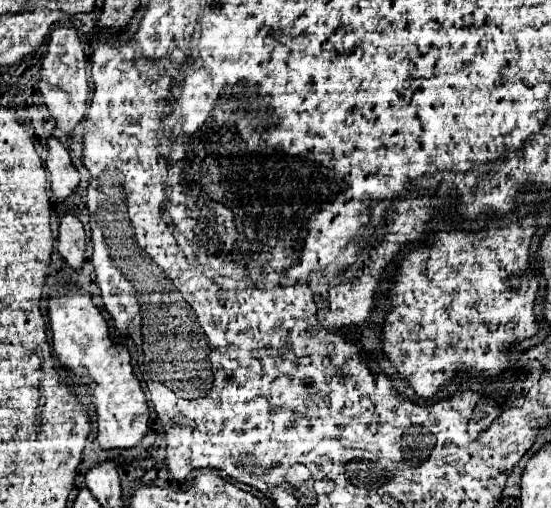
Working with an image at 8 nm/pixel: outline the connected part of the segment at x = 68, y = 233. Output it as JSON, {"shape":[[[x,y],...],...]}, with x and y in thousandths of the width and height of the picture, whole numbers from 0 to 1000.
{"shape":[[[132,419],[111,427],[103,490],[129,530],[147,533],[154,514],[154,451]]]}

